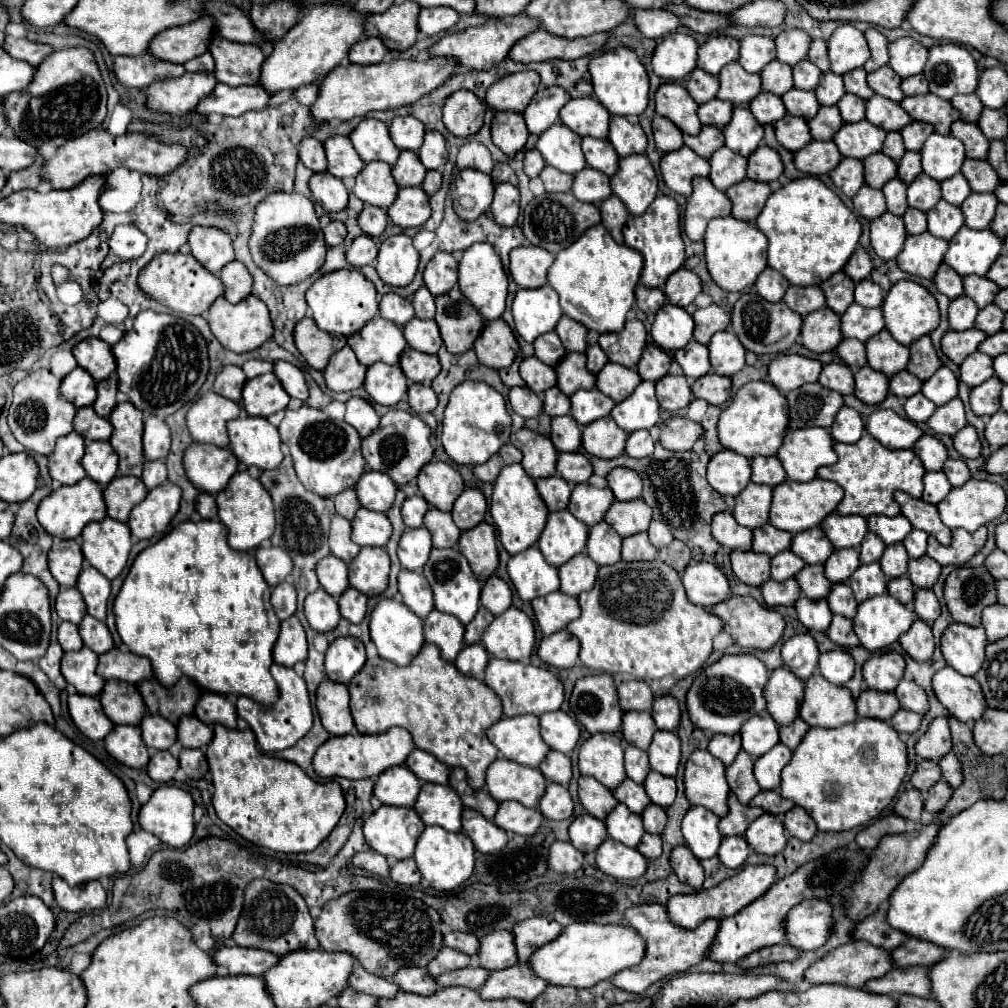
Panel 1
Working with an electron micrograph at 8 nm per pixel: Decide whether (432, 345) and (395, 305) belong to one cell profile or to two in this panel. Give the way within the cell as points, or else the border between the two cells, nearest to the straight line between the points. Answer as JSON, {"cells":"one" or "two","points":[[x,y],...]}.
{"cells":"two","points":[[403,327],[410,320],[412,320],[412,318],[415,317]]}

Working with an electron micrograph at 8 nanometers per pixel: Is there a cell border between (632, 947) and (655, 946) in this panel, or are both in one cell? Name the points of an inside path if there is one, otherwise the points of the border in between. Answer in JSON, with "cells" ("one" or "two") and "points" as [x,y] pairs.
{"cells":"two","points":[[619,972],[624,968],[631,968],[639,964],[642,958],[644,958],[646,951],[646,945],[641,935],[633,928],[624,926],[621,923]]}

